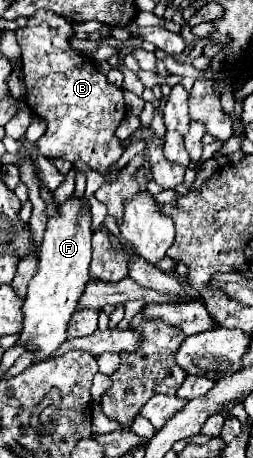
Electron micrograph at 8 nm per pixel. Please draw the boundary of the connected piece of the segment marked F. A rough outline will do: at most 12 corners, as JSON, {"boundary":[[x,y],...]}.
{"boundary":[[91,210],[47,220],[19,334],[35,362],[67,340],[89,280]]}

